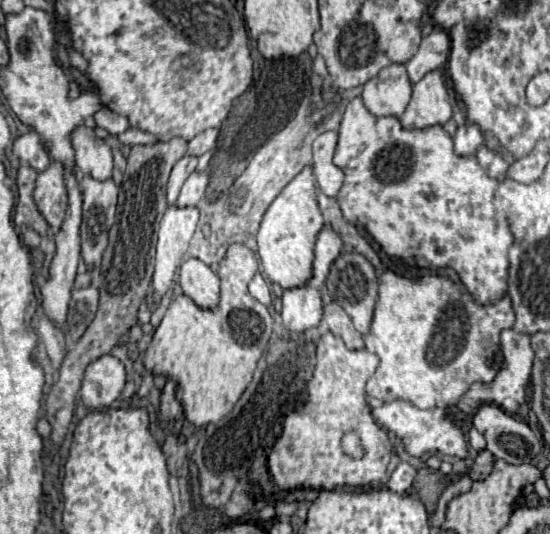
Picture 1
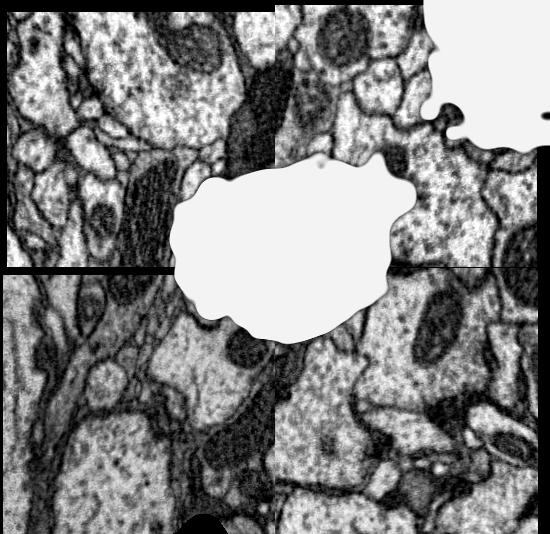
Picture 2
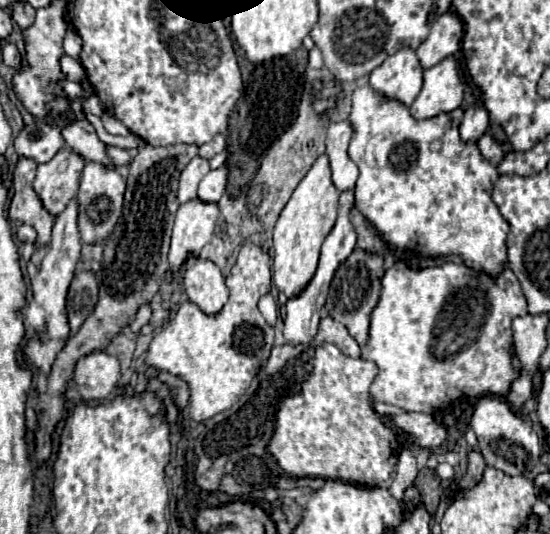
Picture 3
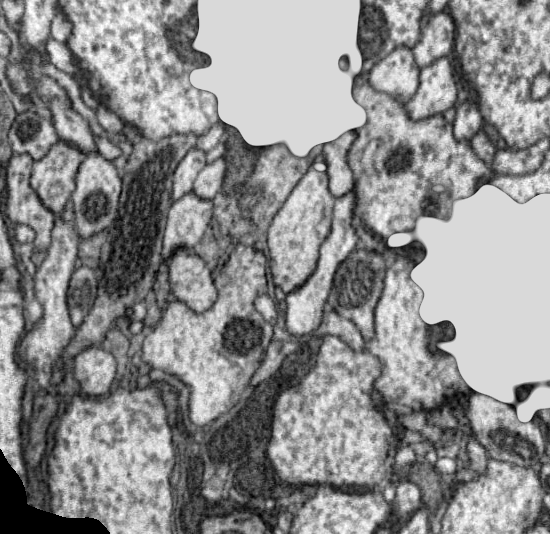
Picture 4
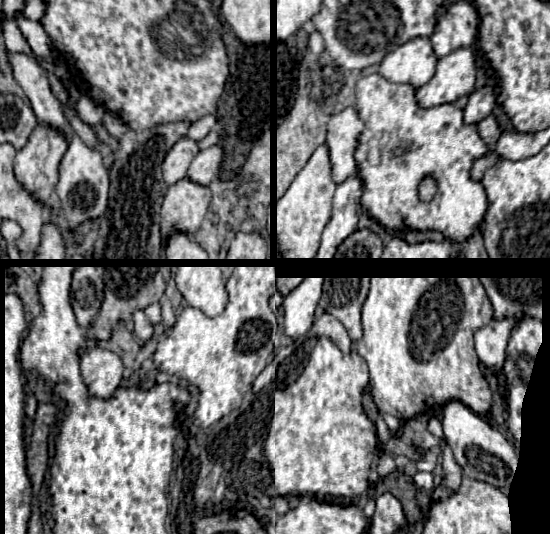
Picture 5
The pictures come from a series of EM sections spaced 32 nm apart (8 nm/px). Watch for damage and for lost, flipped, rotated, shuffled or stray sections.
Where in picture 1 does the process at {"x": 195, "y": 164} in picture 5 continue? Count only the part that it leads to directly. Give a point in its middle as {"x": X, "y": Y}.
{"x": 196, "y": 185}

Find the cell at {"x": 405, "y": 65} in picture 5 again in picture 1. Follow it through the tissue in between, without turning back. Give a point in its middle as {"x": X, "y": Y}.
{"x": 387, "y": 94}

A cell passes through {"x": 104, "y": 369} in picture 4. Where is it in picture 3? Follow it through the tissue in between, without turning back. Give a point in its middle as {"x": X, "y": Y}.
{"x": 96, "y": 377}

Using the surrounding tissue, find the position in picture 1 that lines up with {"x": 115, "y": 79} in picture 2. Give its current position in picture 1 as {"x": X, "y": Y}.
{"x": 115, "y": 69}

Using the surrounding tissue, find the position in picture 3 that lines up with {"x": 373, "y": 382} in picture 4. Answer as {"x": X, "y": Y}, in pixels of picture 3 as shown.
{"x": 372, "y": 386}

